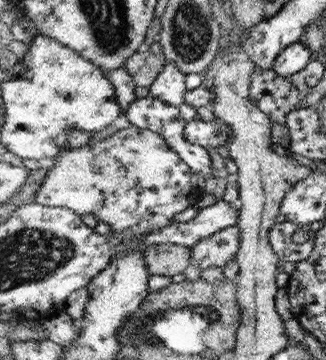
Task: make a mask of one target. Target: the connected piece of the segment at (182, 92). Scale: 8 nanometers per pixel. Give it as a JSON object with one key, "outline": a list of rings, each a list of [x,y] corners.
{"outline":[[[167,61],[167,67],[150,87],[150,93],[171,105],[181,107],[187,103],[187,74],[181,71],[173,61]]]}

